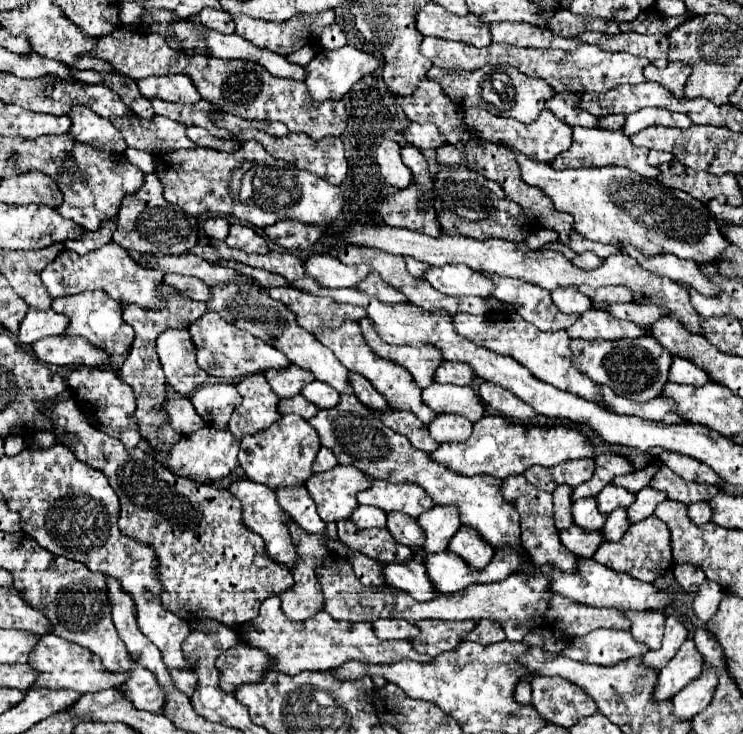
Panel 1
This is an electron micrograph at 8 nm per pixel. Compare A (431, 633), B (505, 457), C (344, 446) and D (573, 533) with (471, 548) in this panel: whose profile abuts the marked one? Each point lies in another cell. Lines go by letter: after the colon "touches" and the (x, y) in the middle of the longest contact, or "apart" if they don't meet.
A: apart
B: apart
C: touches (479, 535)
D: apart

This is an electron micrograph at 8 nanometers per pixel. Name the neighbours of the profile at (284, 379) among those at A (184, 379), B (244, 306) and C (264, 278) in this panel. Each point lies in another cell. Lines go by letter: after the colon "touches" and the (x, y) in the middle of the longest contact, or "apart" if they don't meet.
A: apart
B: touches (304, 368)
C: apart

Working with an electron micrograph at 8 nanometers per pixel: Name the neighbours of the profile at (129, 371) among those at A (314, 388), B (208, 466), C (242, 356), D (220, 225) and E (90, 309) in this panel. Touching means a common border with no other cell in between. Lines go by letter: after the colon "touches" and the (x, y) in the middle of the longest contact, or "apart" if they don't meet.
A: apart
B: touches (176, 441)
C: touches (196, 319)
D: apart
E: touches (130, 326)

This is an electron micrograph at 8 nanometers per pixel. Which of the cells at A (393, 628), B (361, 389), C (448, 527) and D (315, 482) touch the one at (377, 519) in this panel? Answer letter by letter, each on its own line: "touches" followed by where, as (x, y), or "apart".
A: apart
B: apart
C: apart
D: touches (353, 512)

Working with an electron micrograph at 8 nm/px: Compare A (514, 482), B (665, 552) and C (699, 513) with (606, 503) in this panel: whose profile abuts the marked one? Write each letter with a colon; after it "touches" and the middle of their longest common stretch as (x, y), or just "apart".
A: apart
B: apart
C: apart

